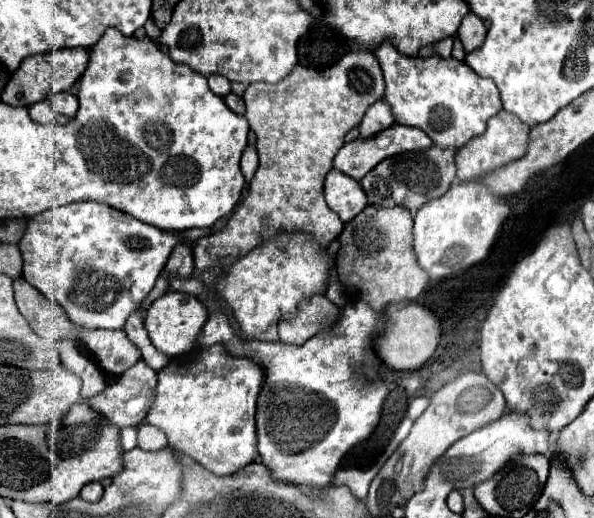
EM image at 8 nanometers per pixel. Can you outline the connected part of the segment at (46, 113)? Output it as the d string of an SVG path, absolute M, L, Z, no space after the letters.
M42 100L42 102L34 104L34 106L30 106L28 112L30 112L30 118L36 124L52 124L54 122L54 110L50 108L48 100Z

